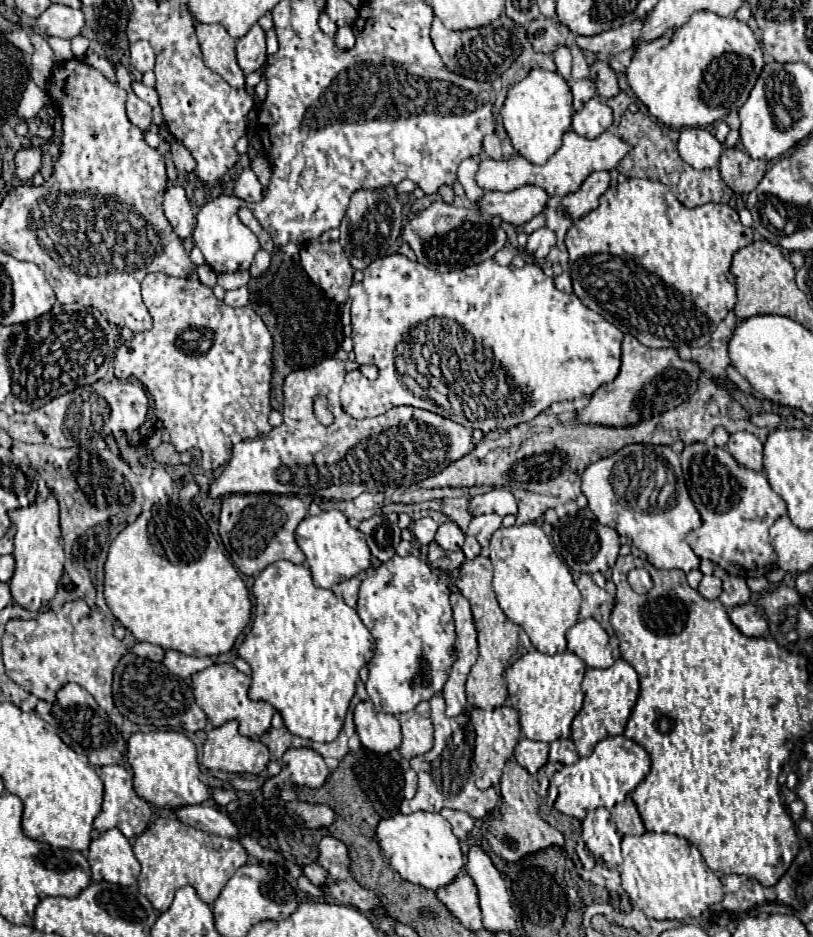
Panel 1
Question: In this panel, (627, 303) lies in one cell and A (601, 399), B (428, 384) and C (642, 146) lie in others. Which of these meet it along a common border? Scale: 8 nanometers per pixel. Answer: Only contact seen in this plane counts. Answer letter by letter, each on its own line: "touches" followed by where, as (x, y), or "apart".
A: touches (647, 345)
B: touches (598, 313)
C: touches (674, 193)

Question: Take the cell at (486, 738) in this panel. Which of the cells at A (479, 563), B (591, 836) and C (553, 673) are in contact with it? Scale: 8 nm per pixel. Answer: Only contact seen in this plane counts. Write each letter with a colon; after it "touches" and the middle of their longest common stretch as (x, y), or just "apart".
A: touches (487, 709)
B: apart
C: touches (519, 724)

